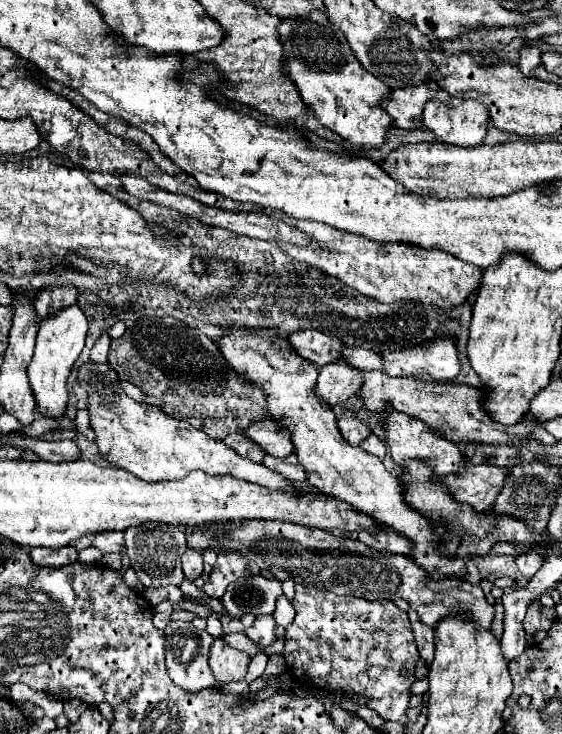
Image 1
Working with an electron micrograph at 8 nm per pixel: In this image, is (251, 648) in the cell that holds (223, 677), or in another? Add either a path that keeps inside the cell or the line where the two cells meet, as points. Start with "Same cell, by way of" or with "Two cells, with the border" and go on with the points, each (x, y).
Two cells, with the border (223, 636), (228, 645), (231, 645), (236, 649), (244, 651), (244, 653), (250, 655), (251, 658)

